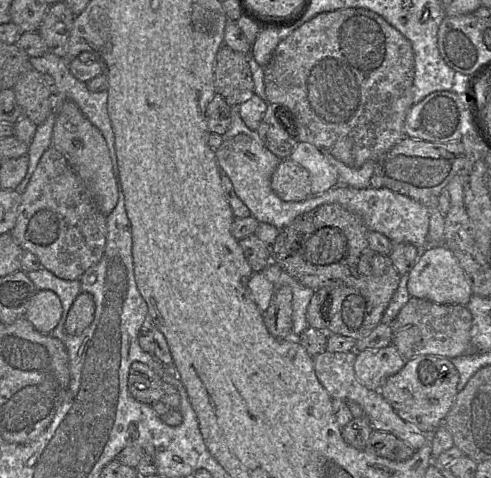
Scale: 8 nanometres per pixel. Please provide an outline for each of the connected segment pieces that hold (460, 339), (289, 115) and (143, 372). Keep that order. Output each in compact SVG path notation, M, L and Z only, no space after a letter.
M410 297L390 324L392 345L406 361L420 355L434 355L448 359L470 355L475 353L475 349L471 346L471 324L472 315L465 305L438 304Z
M344 8L319 13L295 29L288 37L280 40L270 61L264 66L264 87L266 101L278 104L282 115L282 124L295 135L298 142L307 142L318 149L326 149L345 165L358 168L367 161L376 161L397 143L406 137L404 122L413 102L414 53L411 42L380 15L362 8Z
M141 362L131 364L128 375L128 390L131 396L144 404L161 401L164 395L163 380L148 365Z

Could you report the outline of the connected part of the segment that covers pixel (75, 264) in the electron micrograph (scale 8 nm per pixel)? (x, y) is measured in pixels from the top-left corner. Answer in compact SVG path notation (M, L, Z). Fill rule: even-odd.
M51 146L40 158L21 194L16 224L10 233L24 251L38 258L42 268L63 280L79 280L103 256L107 236L106 217L97 208L67 159Z

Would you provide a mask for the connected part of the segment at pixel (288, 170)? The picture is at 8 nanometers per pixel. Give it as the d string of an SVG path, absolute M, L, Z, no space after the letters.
M281 159L270 178L273 193L283 201L304 201L311 194L311 181L308 171L291 159Z

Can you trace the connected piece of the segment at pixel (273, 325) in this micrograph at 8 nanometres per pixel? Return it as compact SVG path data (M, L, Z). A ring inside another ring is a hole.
M288 286L275 290L268 308L263 312L264 324L275 338L284 339L292 333L292 293Z

